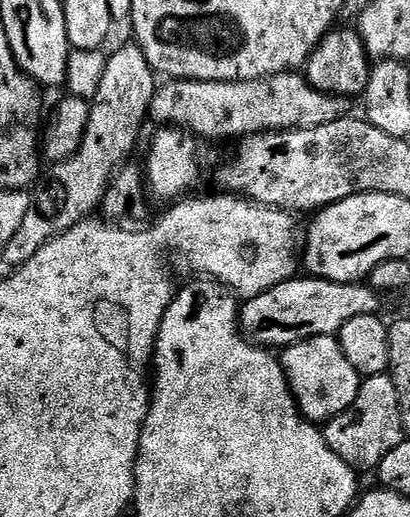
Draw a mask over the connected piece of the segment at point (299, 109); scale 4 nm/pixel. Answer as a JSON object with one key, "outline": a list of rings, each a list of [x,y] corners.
{"outline":[[[288,72],[244,82],[167,80],[151,97],[149,114],[164,127],[185,130],[200,139],[242,140],[249,134],[266,134],[269,130],[294,130],[301,126],[327,124],[344,117],[348,113],[347,106],[348,99],[313,88],[302,73]]]}

